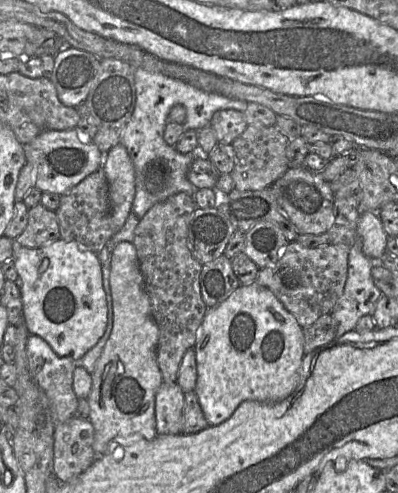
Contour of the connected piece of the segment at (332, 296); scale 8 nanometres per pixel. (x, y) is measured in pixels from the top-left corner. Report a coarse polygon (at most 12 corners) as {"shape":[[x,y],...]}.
{"shape":[[288,242],[259,269],[300,327],[330,314],[349,246]]}

